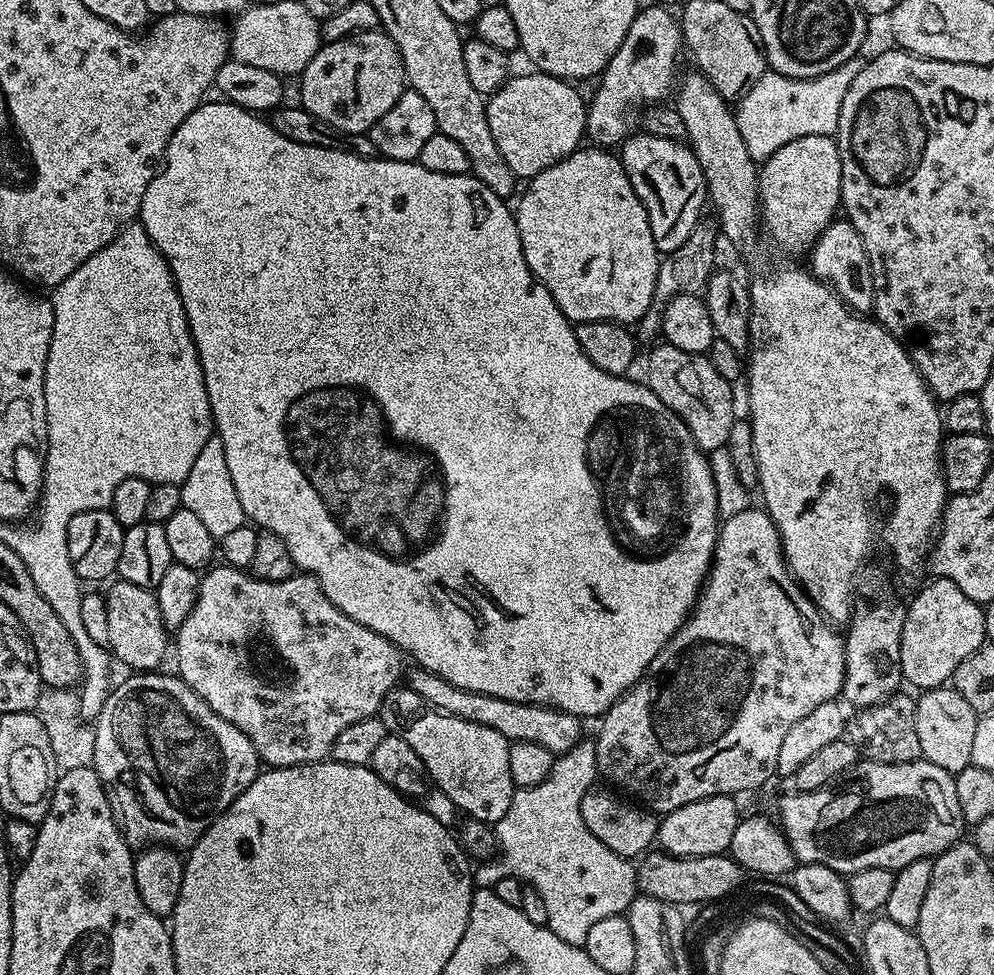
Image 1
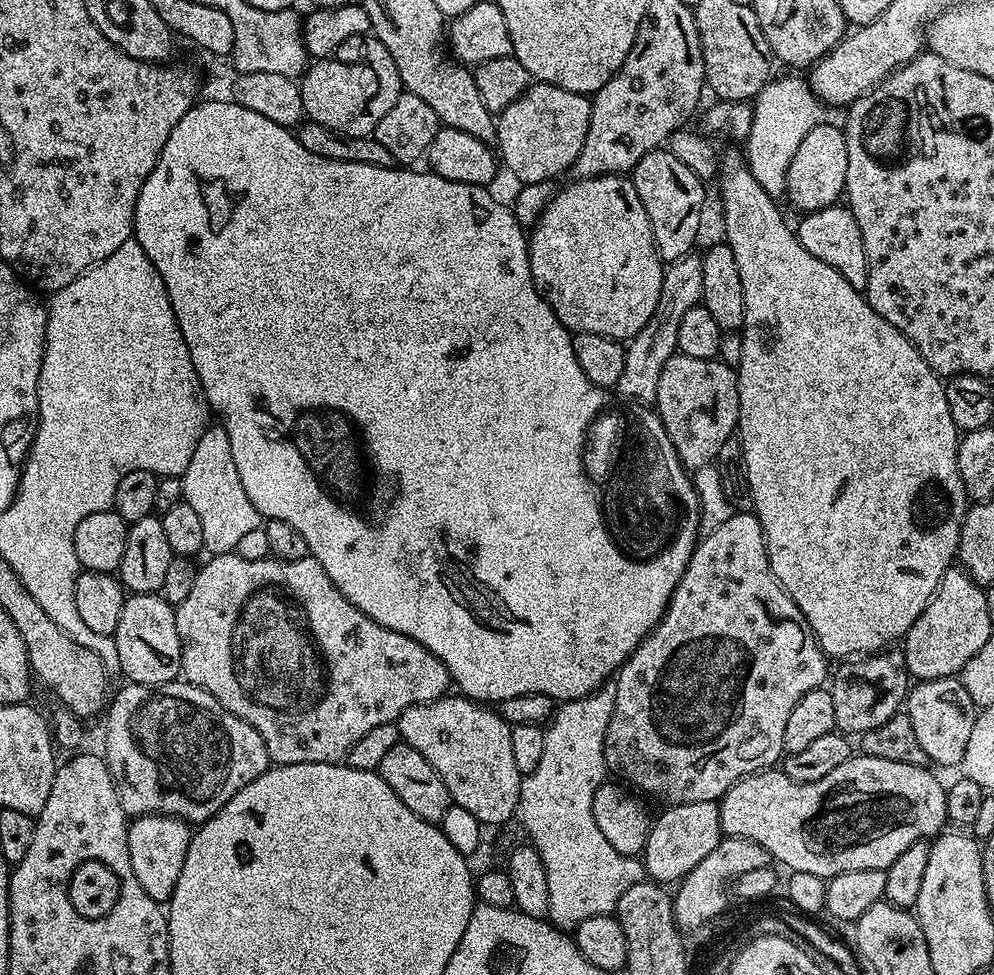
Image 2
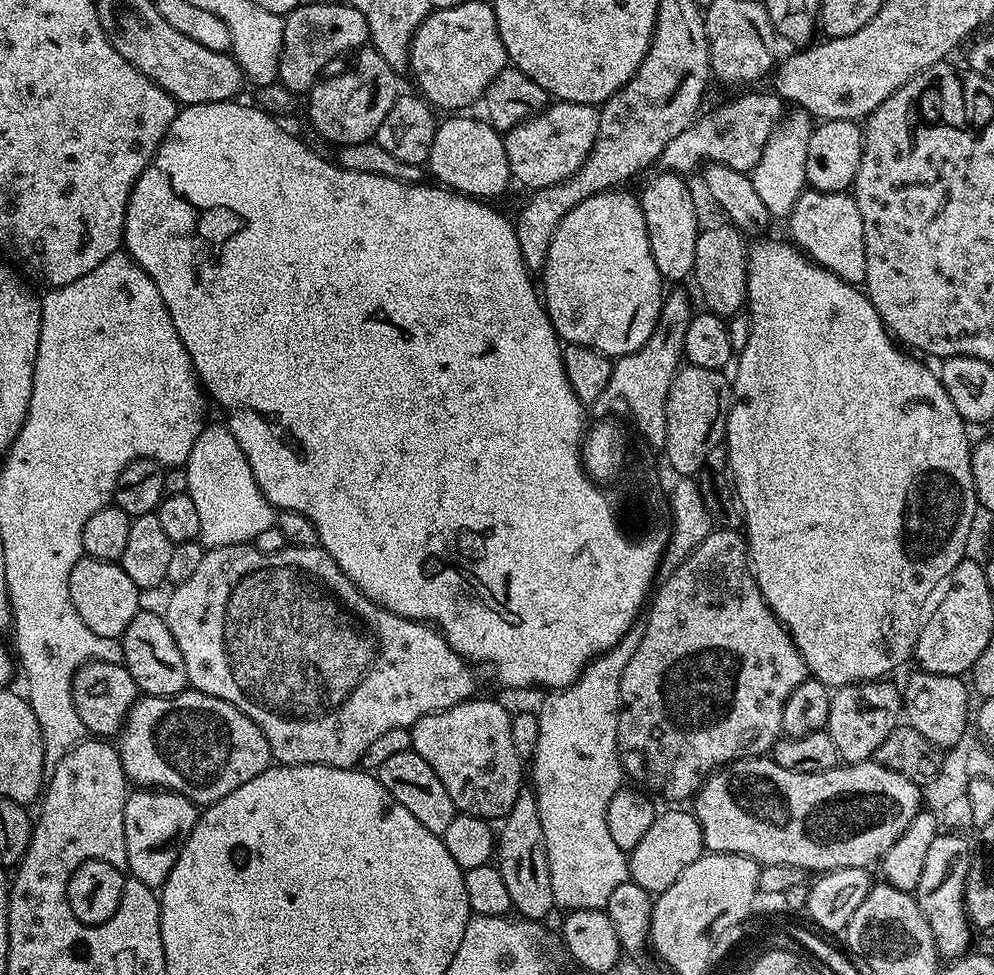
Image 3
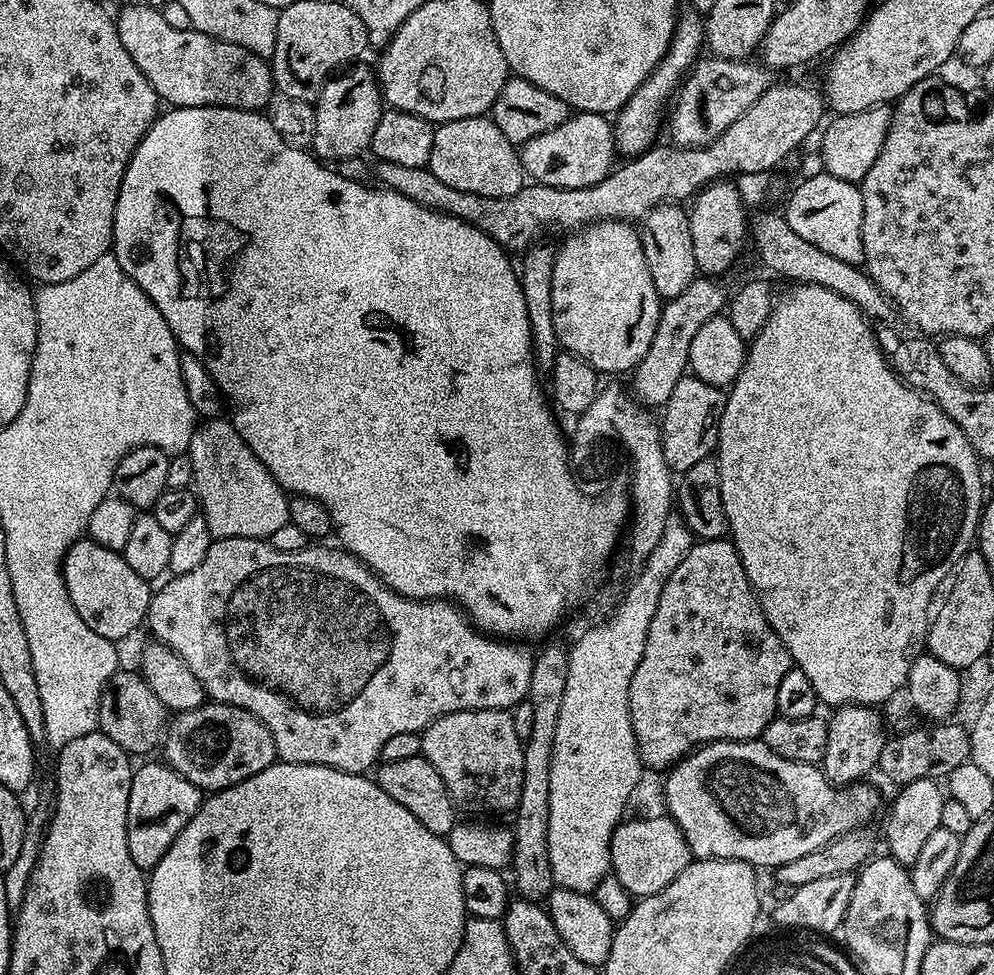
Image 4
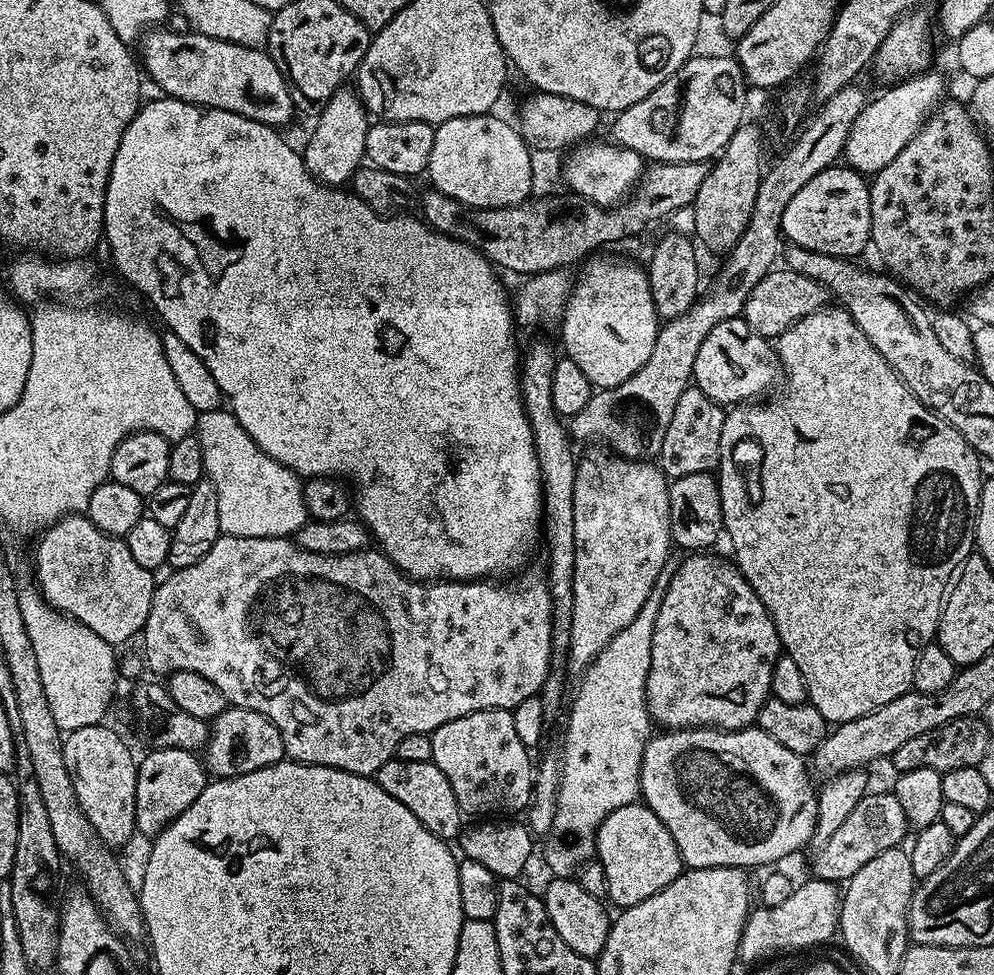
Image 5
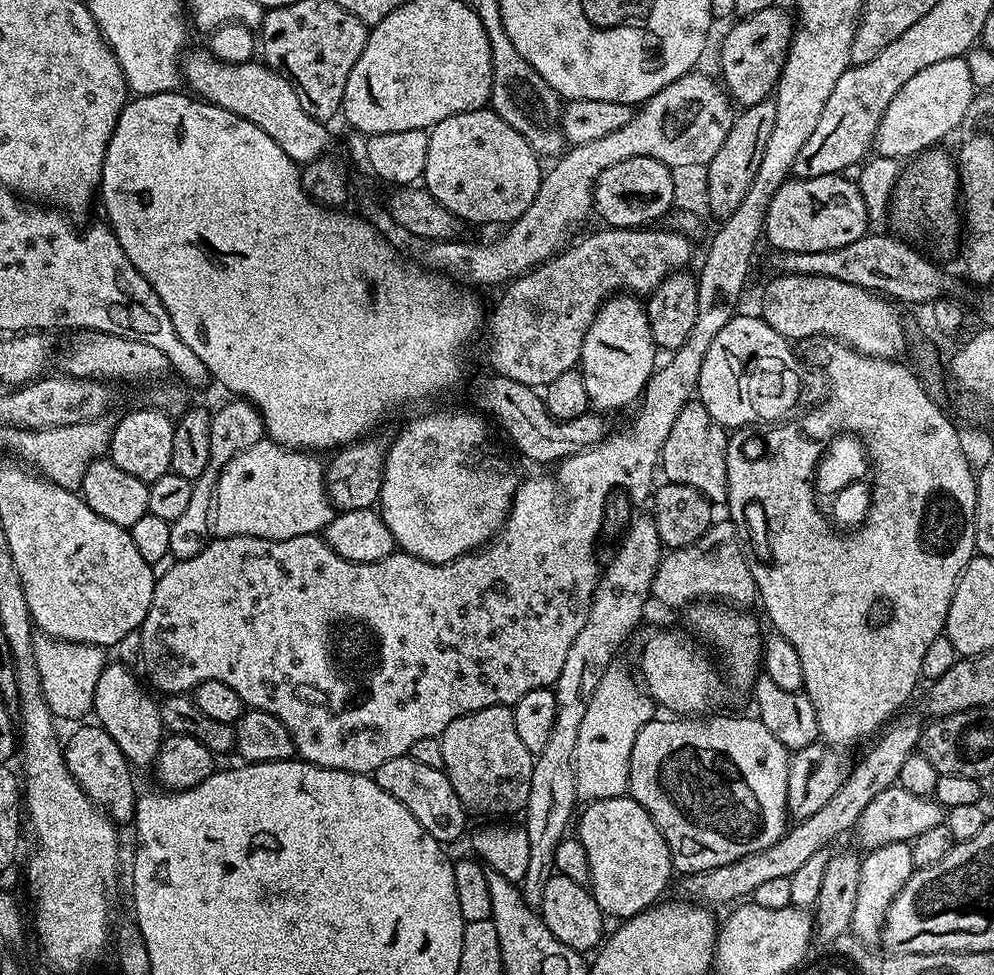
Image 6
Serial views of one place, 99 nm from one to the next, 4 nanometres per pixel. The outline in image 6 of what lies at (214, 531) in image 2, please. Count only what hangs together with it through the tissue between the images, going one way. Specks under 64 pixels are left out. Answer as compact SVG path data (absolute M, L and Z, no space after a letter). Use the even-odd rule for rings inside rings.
M263 438L256 445L238 452L222 470L216 486L211 527L215 531L217 528L220 536L257 536L267 540L285 540L323 533L334 515L332 498L328 494L328 487L324 485L325 471L325 461L319 455L308 450L283 448L273 440Z

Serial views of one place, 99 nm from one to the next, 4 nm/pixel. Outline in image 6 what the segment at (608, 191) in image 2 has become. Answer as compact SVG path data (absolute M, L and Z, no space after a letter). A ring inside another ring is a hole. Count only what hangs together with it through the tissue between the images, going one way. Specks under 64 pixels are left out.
M617 294L605 300L582 342L578 370L584 376L591 407L604 414L627 404L635 405L658 367L658 349L652 340L648 309L636 300L639 299L632 294Z

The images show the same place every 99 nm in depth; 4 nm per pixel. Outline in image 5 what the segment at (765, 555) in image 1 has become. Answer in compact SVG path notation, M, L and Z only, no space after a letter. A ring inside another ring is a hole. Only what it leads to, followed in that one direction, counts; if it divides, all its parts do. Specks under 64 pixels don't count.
M688 554L676 568L672 577L667 577L668 584L664 588L664 597L658 606L658 614L654 618L654 642L650 644L650 674L646 678L646 706L648 714L661 729L675 730L678 728L722 728L733 732L756 724L756 716L762 706L770 699L774 666L782 654L778 630L756 591L749 586L746 578L735 563L719 560L712 554Z

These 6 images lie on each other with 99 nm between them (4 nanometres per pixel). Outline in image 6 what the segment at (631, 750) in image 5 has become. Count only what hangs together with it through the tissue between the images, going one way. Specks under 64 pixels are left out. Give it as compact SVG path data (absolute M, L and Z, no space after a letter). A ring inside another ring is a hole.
M613 666L602 674L602 682L598 682L598 690L594 690L594 698L590 698L590 706L586 706L582 727L578 730L576 795L581 801L614 798L628 792L630 750L634 750L638 730L654 719L652 708L652 697L626 669Z

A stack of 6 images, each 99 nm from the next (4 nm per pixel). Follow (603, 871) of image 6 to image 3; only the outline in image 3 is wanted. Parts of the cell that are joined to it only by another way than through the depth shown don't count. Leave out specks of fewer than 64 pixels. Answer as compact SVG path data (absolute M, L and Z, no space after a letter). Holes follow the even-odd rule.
M661 811L654 826L646 830L642 842L638 842L638 846L634 846L631 852L627 853L628 875L632 882L647 892L659 894L674 886L674 878L678 878L678 874L682 874L682 870L686 870L686 866L704 855L705 851L700 823L691 811Z

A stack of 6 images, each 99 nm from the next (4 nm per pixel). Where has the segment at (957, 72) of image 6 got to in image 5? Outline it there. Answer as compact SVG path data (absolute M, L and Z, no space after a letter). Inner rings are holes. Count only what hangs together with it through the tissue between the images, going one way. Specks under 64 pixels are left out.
M936 70L922 72L885 88L888 89L884 96L865 103L858 118L854 118L854 126L850 126L850 134L846 138L843 163L861 174L875 174L890 166L890 162L894 162L894 158L902 152L902 146L918 134L933 109L945 99L944 80Z

